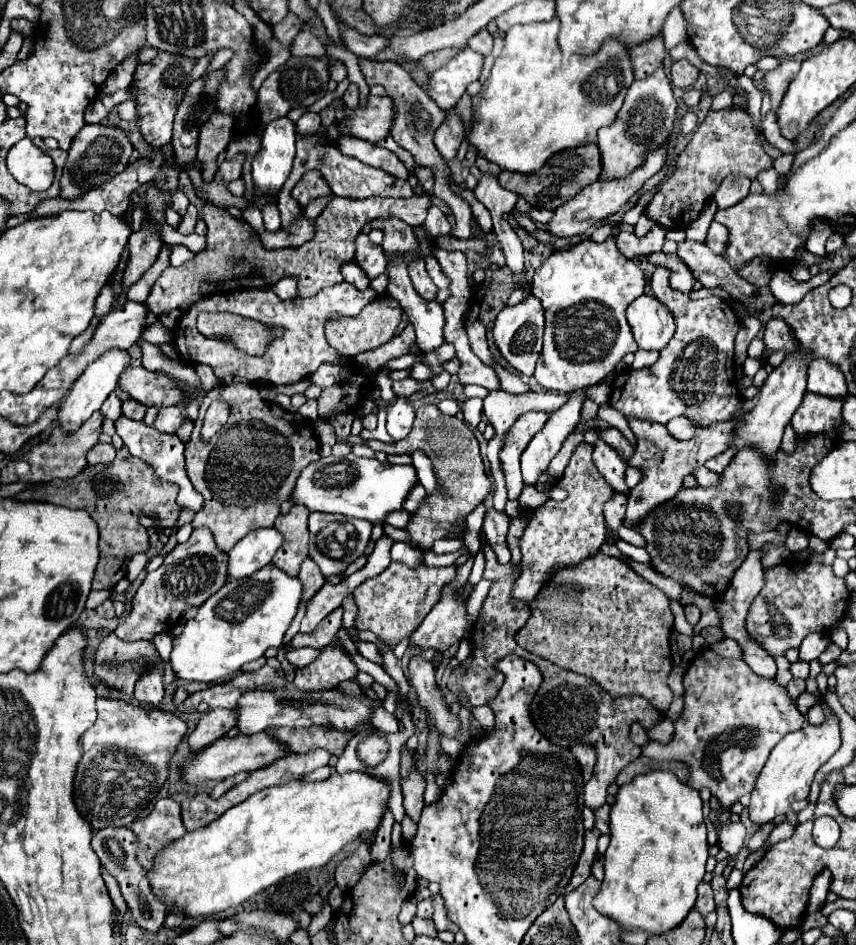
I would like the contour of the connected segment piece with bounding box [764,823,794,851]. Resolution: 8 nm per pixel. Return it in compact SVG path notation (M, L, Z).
M782 823L782 825L778 825L772 833L770 833L770 837L766 839L766 843L764 843L764 849L768 851L772 845L776 845L776 843L780 843L780 841L784 841L784 839L788 839L788 837L792 837L792 831L794 831L794 827L792 825L788 825L788 823Z

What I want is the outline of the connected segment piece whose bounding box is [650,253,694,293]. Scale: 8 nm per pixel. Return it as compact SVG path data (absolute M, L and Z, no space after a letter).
M652 253L650 255L652 265L656 267L666 267L670 269L670 285L682 293L690 293L692 285L694 285L694 275L688 269L688 265L684 265L678 255L666 255L666 253Z

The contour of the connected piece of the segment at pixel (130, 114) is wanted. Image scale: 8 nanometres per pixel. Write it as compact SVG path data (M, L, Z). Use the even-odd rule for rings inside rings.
M130 86L128 100L122 101L122 105L120 105L120 117L124 117L124 121L136 121L137 119L137 105L134 99L135 92L132 89L133 87Z

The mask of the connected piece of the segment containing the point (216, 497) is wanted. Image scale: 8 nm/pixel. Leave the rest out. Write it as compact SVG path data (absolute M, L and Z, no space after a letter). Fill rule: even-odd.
M240 381L212 389L200 405L192 437L186 443L188 477L204 497L204 507L196 513L192 525L208 527L220 549L226 553L252 529L272 527L274 519L280 515L280 505L290 497L300 473L320 459L318 447L320 443L314 435L312 423L300 413L294 413L290 419L280 405L264 401L254 383ZM212 401L228 403L230 417L226 425L204 443L200 437L202 419Z

